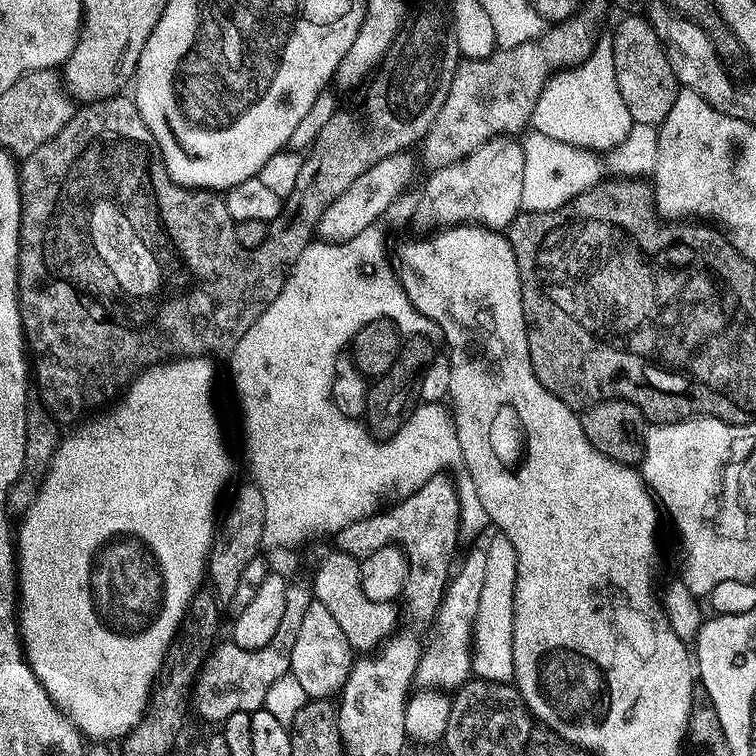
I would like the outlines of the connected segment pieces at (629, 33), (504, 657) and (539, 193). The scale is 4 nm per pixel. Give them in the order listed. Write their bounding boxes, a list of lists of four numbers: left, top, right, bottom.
[[610,14,678,126],[471,534,518,684],[520,130,604,211]]

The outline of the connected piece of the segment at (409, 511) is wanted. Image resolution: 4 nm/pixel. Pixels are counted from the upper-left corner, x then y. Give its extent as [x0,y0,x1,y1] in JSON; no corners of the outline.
[334,474,460,613]

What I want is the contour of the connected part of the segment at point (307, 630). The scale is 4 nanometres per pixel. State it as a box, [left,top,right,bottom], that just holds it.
[290,602,354,698]

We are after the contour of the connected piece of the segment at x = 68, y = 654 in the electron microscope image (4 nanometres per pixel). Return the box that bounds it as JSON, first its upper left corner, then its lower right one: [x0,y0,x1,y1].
[14,355,232,742]

